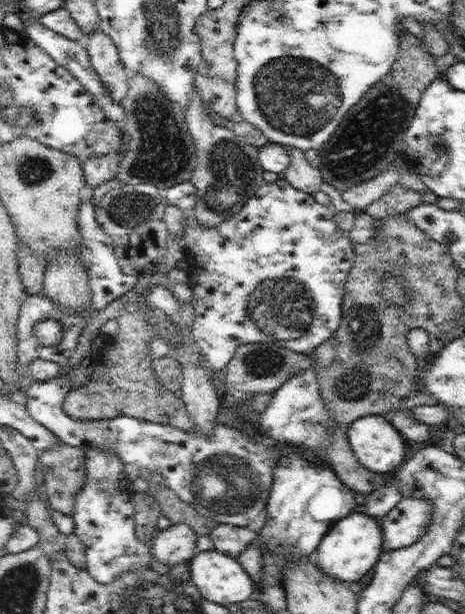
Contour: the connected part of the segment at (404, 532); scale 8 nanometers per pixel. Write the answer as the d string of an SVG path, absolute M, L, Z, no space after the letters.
M417 496L403 497L380 523L384 541L381 547L384 547L384 551L416 544L425 533L433 510L433 504L429 500Z

